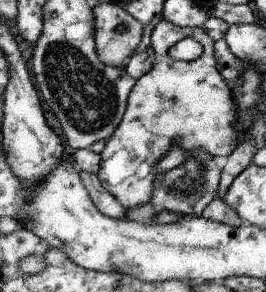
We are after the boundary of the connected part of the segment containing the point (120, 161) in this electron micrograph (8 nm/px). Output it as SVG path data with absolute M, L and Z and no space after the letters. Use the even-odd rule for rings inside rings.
M162 18L153 29L150 39L154 48L152 67L136 80L131 89L125 114L115 132L106 140L105 148L100 154L101 164L97 174L103 188L126 209L150 202L157 164L173 145L181 145L186 151L205 150L214 157L229 156L238 147L240 138L240 132L236 129L238 108L231 86L219 74L214 57L215 42L203 27L178 27ZM185 37L194 38L201 43L203 54L197 60L187 62L171 58L169 49Z

